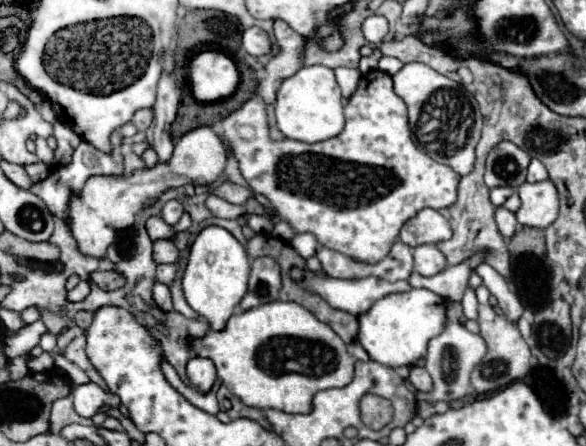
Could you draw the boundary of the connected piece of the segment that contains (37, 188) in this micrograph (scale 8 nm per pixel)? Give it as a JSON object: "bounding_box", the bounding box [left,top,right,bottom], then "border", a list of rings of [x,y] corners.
{"bounding_box":[30,132,124,218],"border":[[[118,132],[112,134],[110,138],[112,142],[112,152],[102,152],[98,148],[94,148],[90,142],[82,140],[80,146],[74,150],[74,156],[72,156],[72,162],[68,166],[52,166],[50,168],[50,174],[46,180],[42,182],[36,182],[32,184],[30,192],[40,196],[44,200],[44,204],[48,206],[48,210],[58,216],[58,218],[66,218],[68,216],[68,198],[70,198],[70,192],[72,190],[82,190],[84,182],[90,178],[90,176],[124,176],[124,164],[122,164],[122,152],[120,152],[120,146],[122,146],[122,136]]]}

